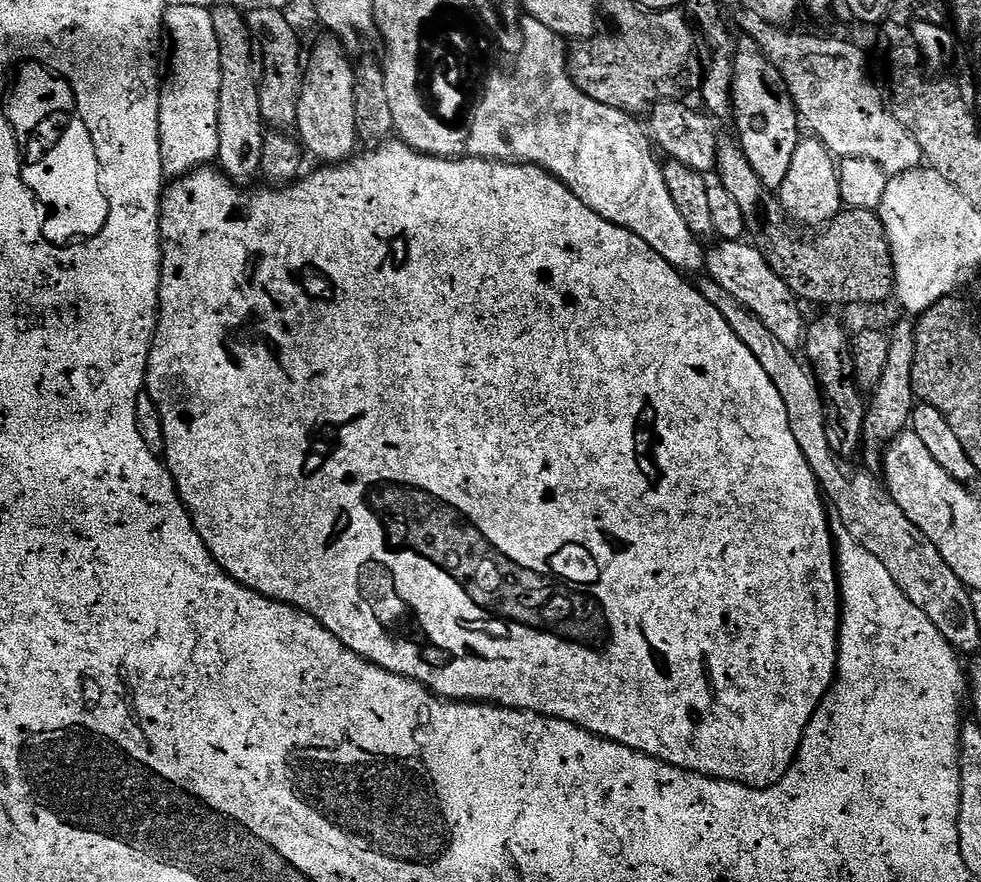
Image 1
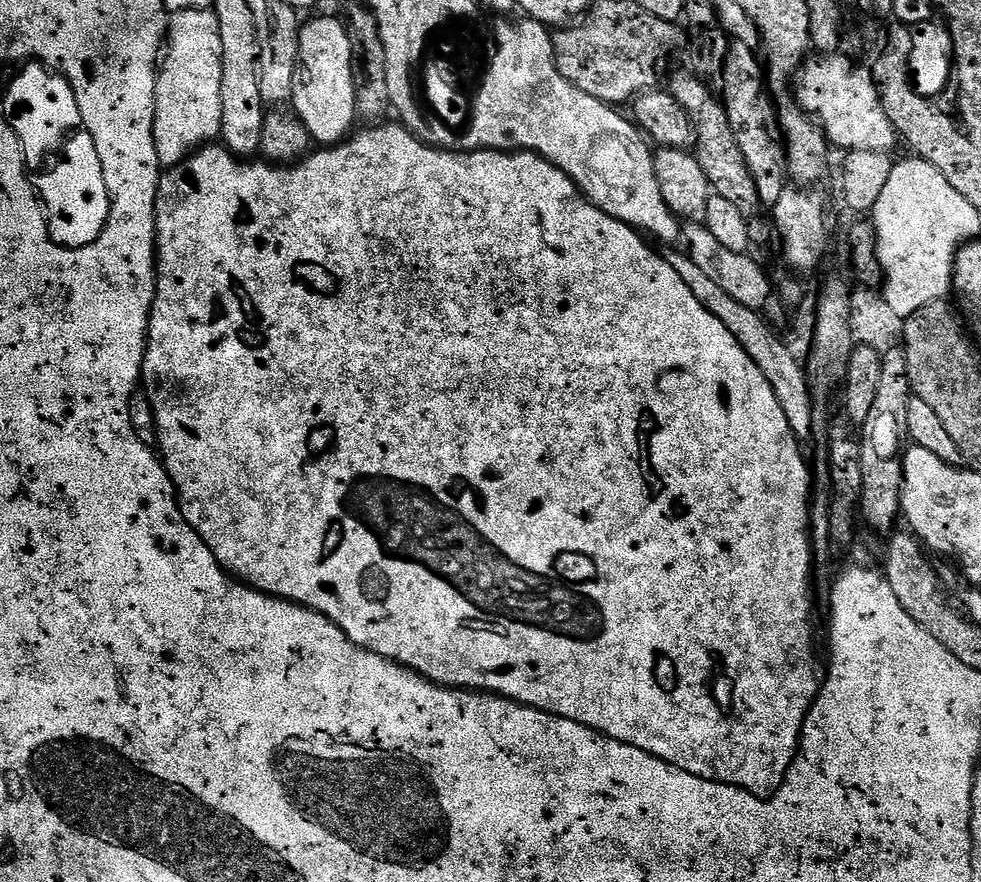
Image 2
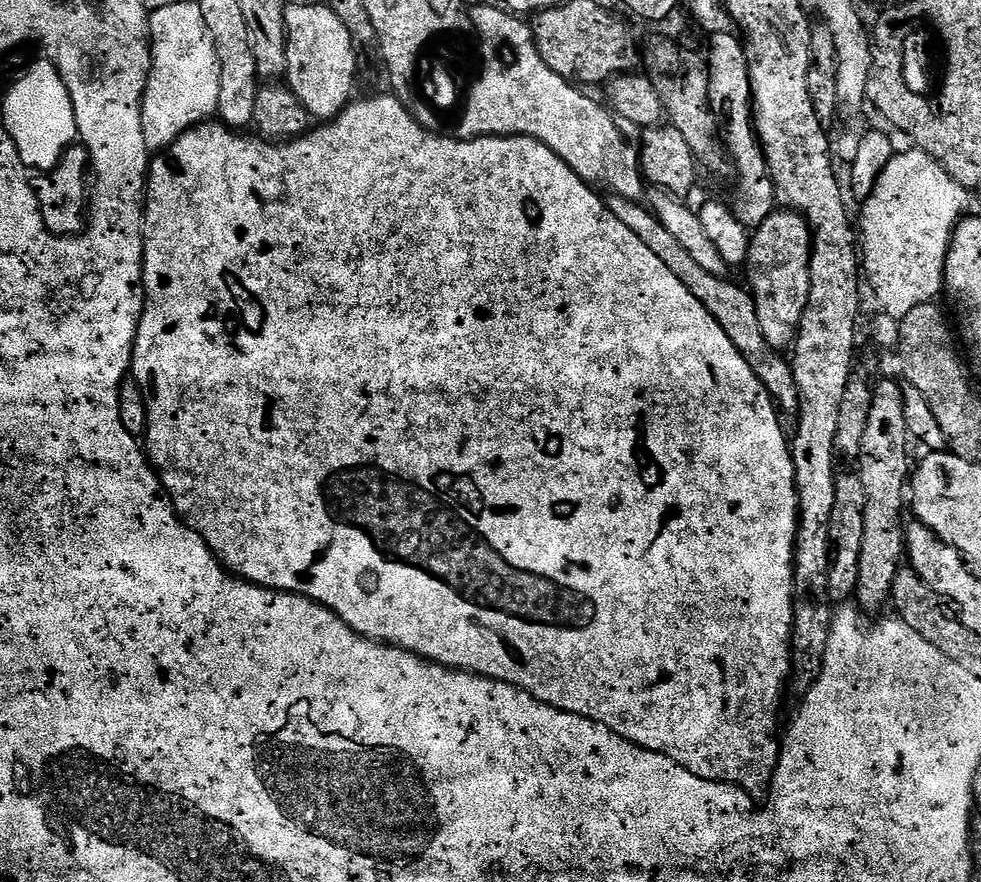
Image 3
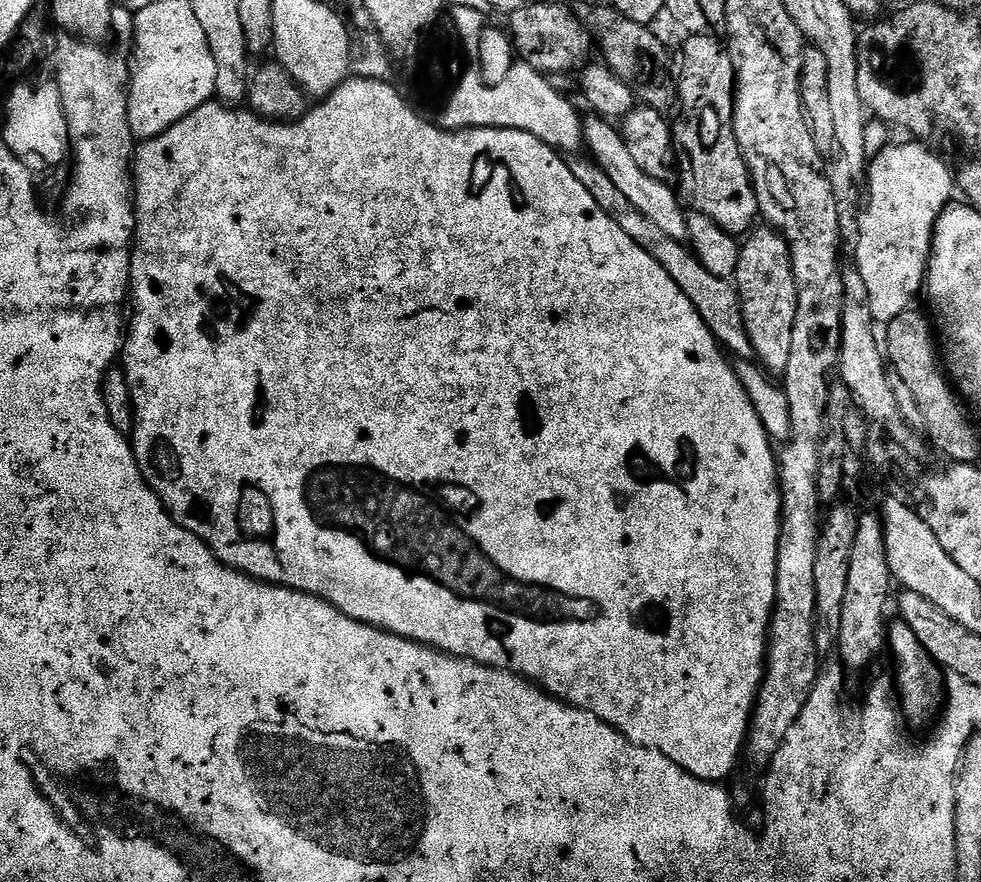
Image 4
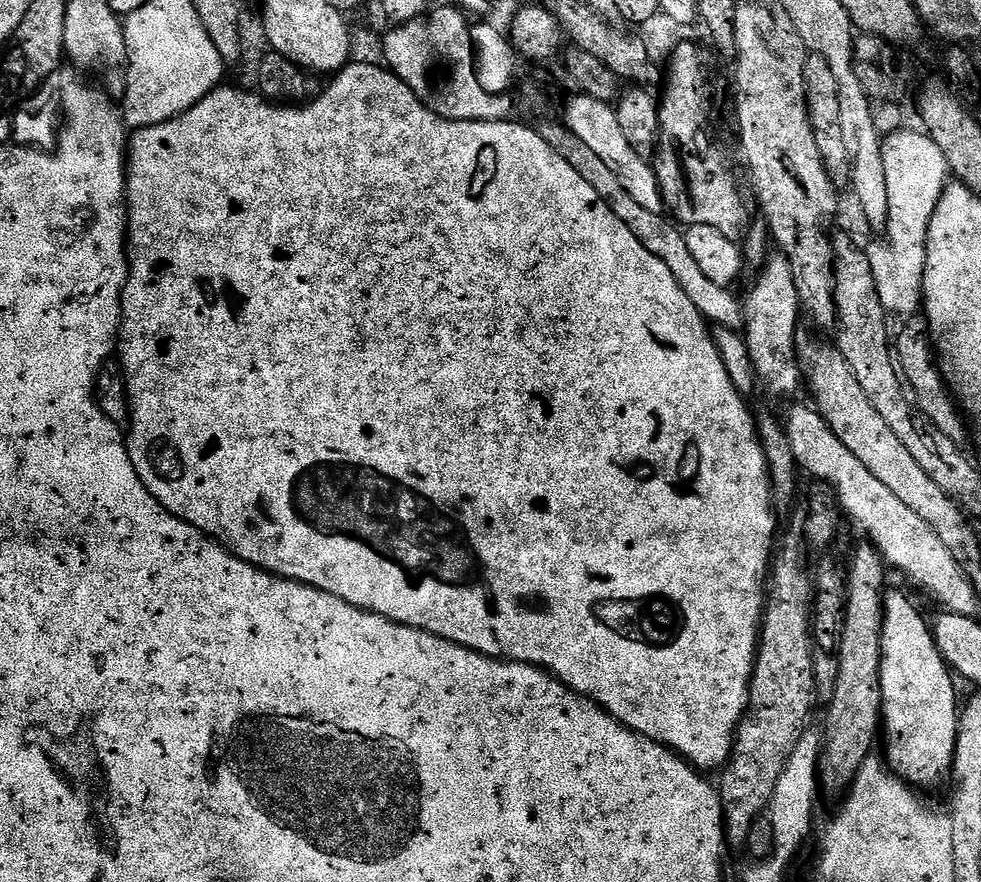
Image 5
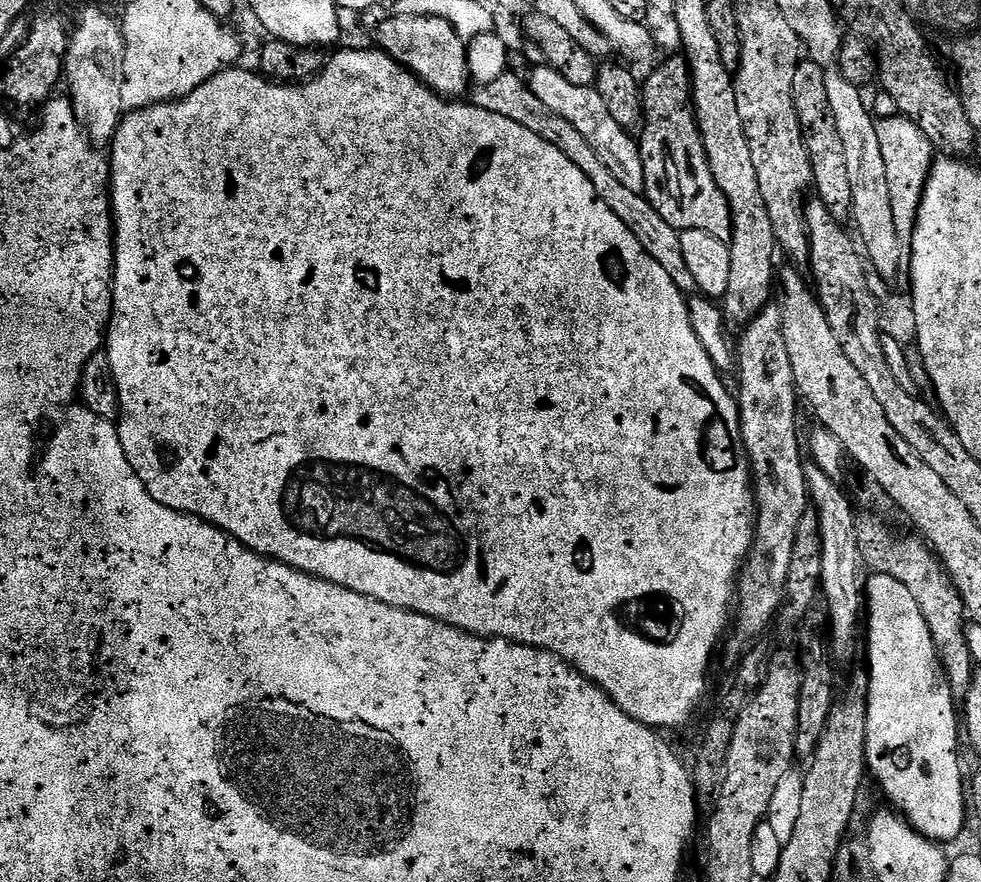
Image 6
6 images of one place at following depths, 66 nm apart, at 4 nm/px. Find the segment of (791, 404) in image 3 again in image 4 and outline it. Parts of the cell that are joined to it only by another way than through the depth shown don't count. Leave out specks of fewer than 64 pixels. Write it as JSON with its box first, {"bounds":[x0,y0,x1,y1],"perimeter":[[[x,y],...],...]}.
{"bounds":[568,156,755,359],"perimeter":[[[579,156],[569,159],[568,165],[574,178],[578,178],[578,182],[582,182],[582,186],[586,186],[586,190],[590,190],[594,202],[598,202],[598,206],[602,206],[602,210],[606,210],[606,214],[610,214],[610,218],[614,218],[614,222],[618,222],[618,226],[622,226],[622,230],[626,230],[626,234],[630,234],[630,238],[634,238],[634,242],[638,242],[638,246],[642,246],[642,250],[649,252],[660,263],[662,270],[666,270],[666,274],[670,274],[670,278],[674,279],[674,282],[678,282],[679,289],[690,298],[690,302],[698,310],[699,316],[706,322],[708,329],[716,336],[721,345],[729,353],[734,352],[733,355],[739,359],[751,359],[755,355],[755,351],[745,326],[741,298],[736,292],[735,285],[706,270],[706,266],[702,266],[702,262],[687,243],[670,238],[658,226],[654,226],[654,222],[650,222],[650,218],[642,215],[632,205],[630,198],[626,198],[626,194],[622,194],[622,190],[618,190],[618,186],[614,186],[614,182],[610,182],[610,178],[595,159],[588,157],[587,160],[586,157]]]}

